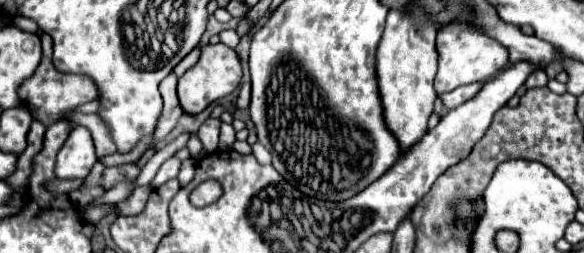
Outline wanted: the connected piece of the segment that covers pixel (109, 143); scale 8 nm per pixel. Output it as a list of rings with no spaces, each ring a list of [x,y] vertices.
[[[76,113],[74,119],[76,119],[76,123],[80,123],[80,125],[84,125],[84,127],[90,129],[96,150],[96,156],[98,158],[117,151],[112,137],[110,137],[110,131],[106,129],[104,121],[102,121],[98,115],[82,115],[82,113]]]

